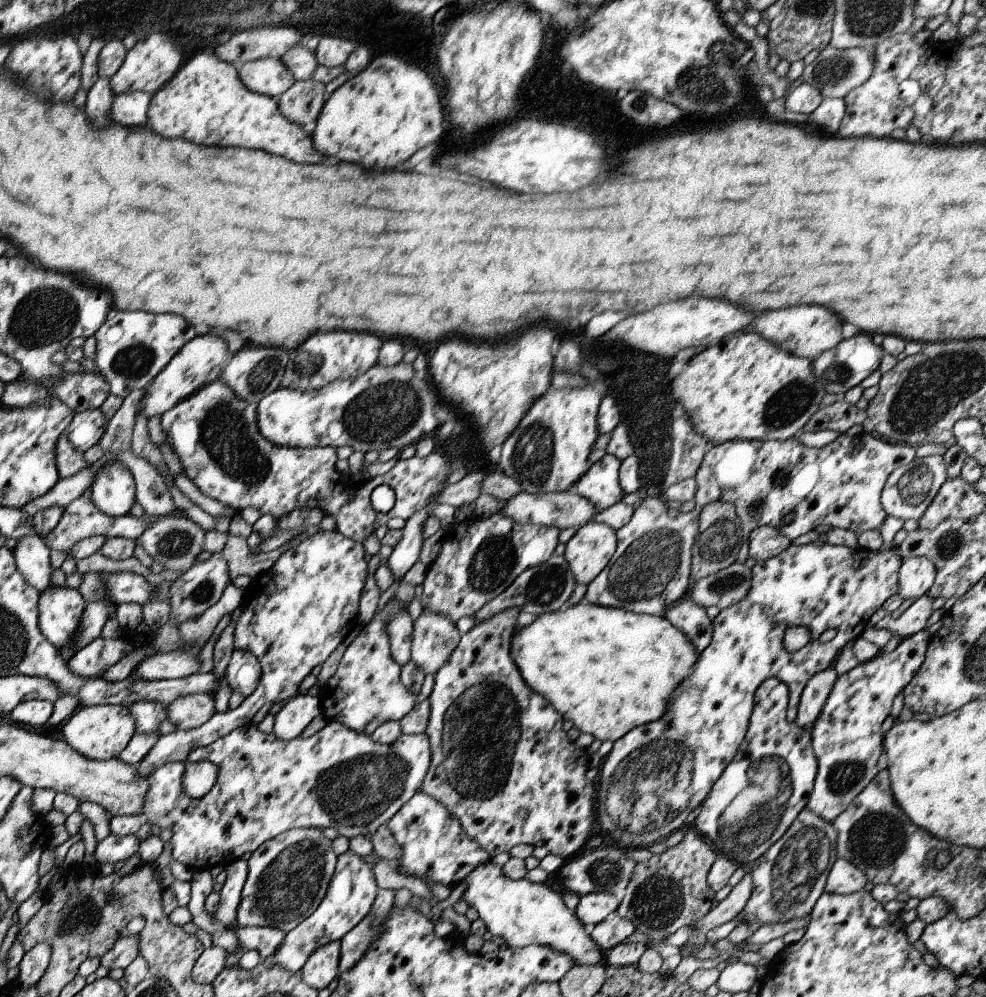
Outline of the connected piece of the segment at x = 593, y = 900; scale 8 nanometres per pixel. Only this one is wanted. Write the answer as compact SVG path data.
M592 892L580 897L576 908L576 916L583 925L600 924L603 920L615 913L619 907L619 899L609 892Z

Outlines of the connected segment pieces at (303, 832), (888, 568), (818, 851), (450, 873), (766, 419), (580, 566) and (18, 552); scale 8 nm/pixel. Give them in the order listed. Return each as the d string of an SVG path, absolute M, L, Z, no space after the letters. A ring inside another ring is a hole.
M296 828L275 836L247 856L247 878L242 888L236 918L240 927L272 927L290 932L303 923L323 902L335 874L336 854L332 842L322 836L323 829Z
M815 541L798 546L791 544L784 552L780 552L778 556L774 556L764 562L758 561L756 565L751 568L752 580L750 580L750 590L748 590L748 594L744 596L744 600L741 600L734 606L730 606L730 608L721 609L719 614L712 621L713 635L710 644L700 653L698 662L694 664L692 674L690 674L673 693L665 716L650 724L637 726L635 729L624 734L624 736L621 736L620 739L613 742L612 750L603 758L599 768L599 775L596 778L595 813L597 825L600 827L600 830L604 832L604 845L614 846L624 850L635 848L649 849L650 846L654 844L666 841L673 833L673 830L685 826L688 814L690 814L694 808L698 808L698 806L702 804L704 798L708 796L710 789L714 786L714 783L720 778L722 771L734 760L734 755L738 752L738 748L740 748L740 744L742 744L746 736L755 704L754 694L760 684L762 684L764 680L774 677L787 685L789 690L787 719L788 722L794 722L797 717L798 704L800 704L800 699L802 698L802 691L806 688L808 680L810 680L814 674L824 672L826 668L834 666L840 652L842 652L846 644L856 642L864 632L872 614L874 614L890 596L898 592L898 573L901 570L902 561L903 559L894 547L883 547L874 552L859 547L852 548L844 545L830 545L822 541ZM791 626L806 626L810 631L809 642L796 652L788 652L782 643L784 640L784 632ZM828 628L834 628L836 630L836 636L829 642L819 642L818 638L820 634L828 630Z
M804 807L784 836L747 868L752 874L754 890L742 911L744 918L768 925L811 914L816 900L825 892L828 874L836 862L836 843L834 824Z
M420 790L388 822L388 828L402 849L395 868L400 874L458 888L466 876L491 857L480 844L470 840L460 821L433 796Z
M756 332L734 333L706 347L688 361L686 369L672 380L670 389L676 404L682 406L686 416L690 416L690 424L711 445L731 440L788 440L802 432L803 426L818 412L827 394L823 383L814 376L811 360L774 346Z
M590 521L566 543L564 558L578 584L587 586L602 572L617 547L616 531L607 524Z
M34 533L20 538L13 549L16 568L24 580L34 586L39 593L53 586L54 568L50 564L50 551L43 538Z

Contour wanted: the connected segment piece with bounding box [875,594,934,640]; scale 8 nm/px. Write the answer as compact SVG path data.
M922 595L898 618L892 618L892 615L888 614L875 627L888 629L900 640L914 636L914 634L925 630L928 626L928 620L930 620L930 616L934 611L932 604L934 602L931 596Z

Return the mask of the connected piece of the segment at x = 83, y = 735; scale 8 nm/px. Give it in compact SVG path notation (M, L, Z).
M128 705L80 706L79 709L61 726L63 738L76 752L92 760L109 761L119 758L120 752L136 734L136 718Z

